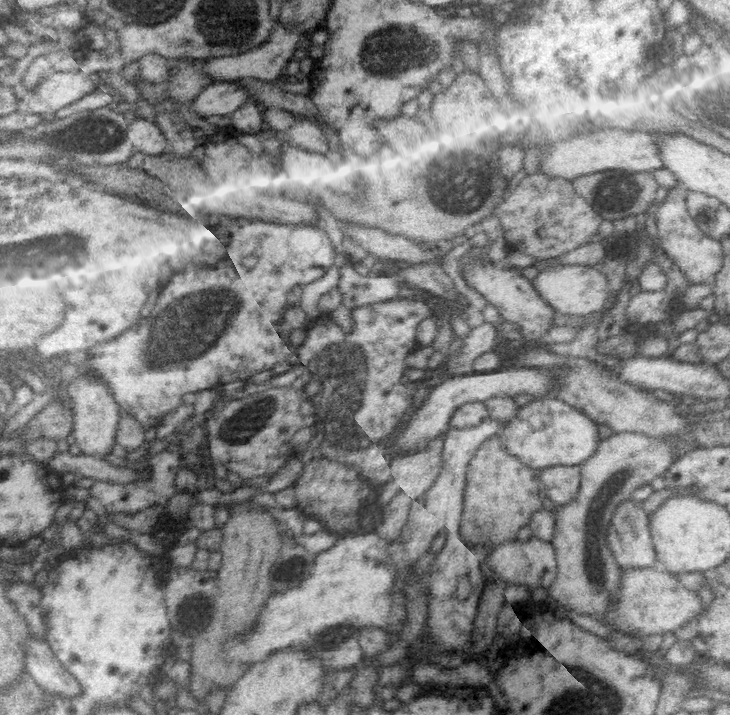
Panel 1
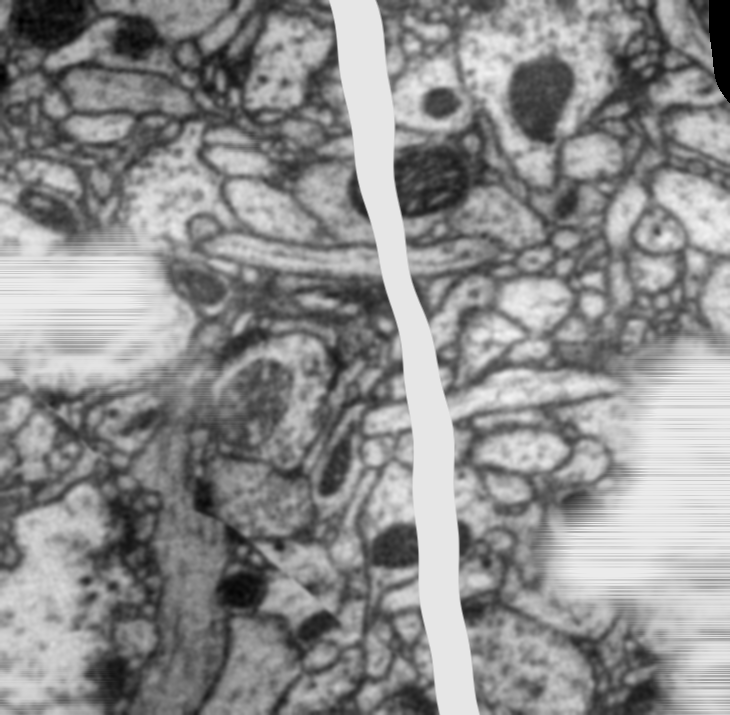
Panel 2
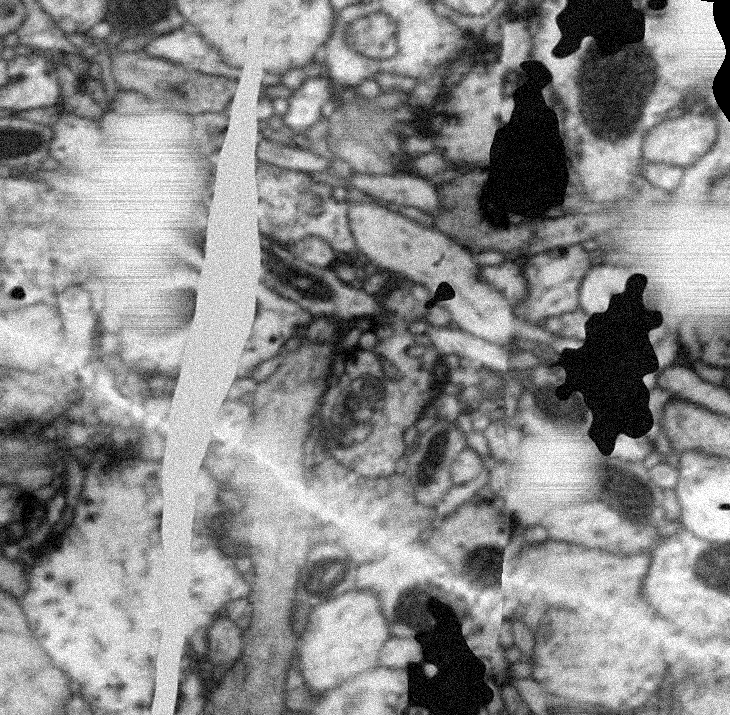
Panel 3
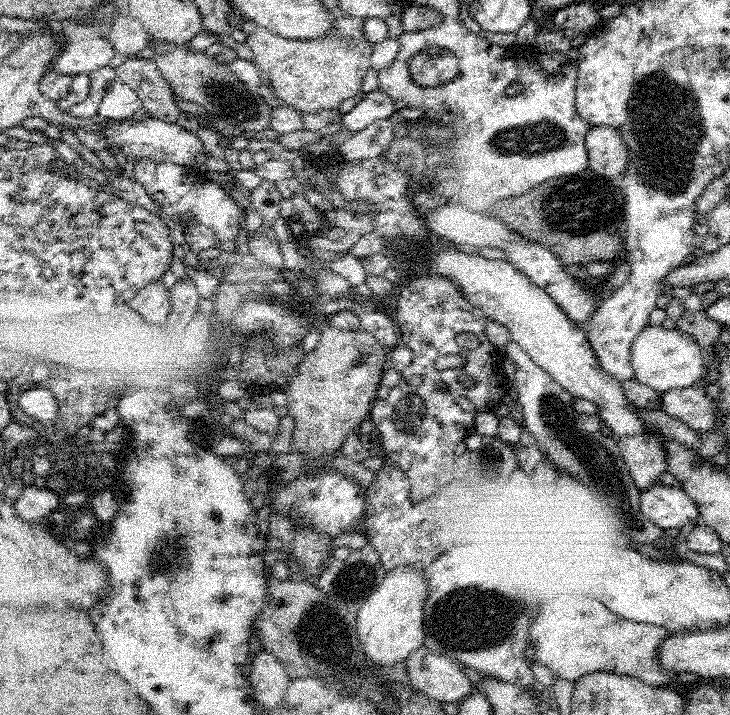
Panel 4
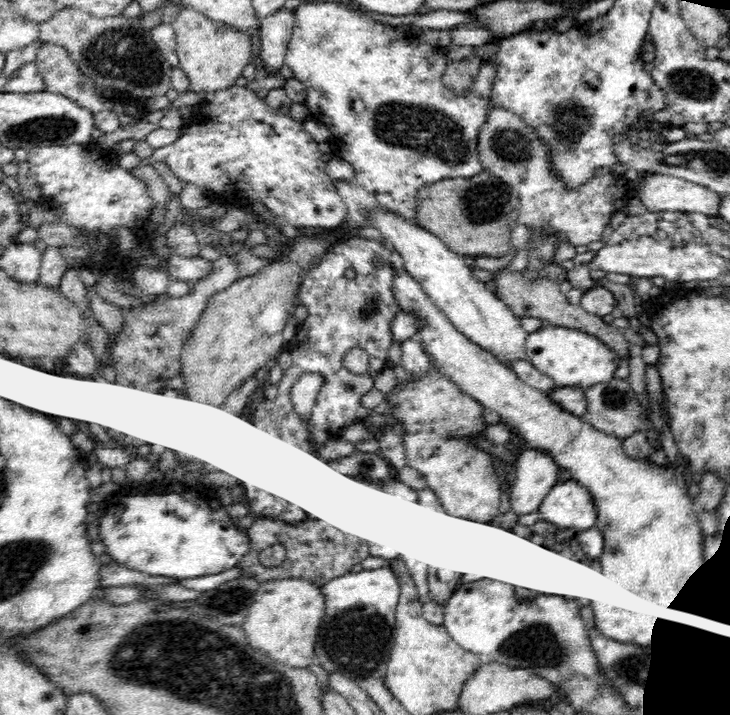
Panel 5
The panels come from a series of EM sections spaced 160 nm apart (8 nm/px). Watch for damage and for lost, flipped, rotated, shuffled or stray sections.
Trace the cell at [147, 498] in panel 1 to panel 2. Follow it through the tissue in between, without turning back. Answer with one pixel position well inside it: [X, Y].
[37, 633]

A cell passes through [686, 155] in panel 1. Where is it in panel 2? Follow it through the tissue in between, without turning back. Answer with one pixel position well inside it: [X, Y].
[717, 221]

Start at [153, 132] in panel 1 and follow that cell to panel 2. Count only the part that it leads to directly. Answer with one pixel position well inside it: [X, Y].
[45, 171]

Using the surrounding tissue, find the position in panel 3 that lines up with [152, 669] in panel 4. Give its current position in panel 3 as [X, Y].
[91, 652]

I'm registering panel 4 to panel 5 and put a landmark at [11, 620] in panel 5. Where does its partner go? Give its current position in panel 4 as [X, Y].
[198, 599]

